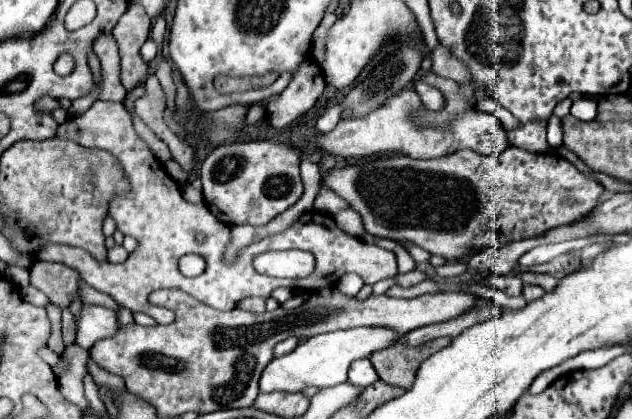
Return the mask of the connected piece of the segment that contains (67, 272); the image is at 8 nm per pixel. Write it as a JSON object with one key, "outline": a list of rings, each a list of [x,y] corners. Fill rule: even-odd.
{"outline":[[[37,260],[31,266],[31,284],[47,294],[47,298],[63,308],[69,308],[69,304],[79,296],[79,272],[55,262],[41,262]]]}

